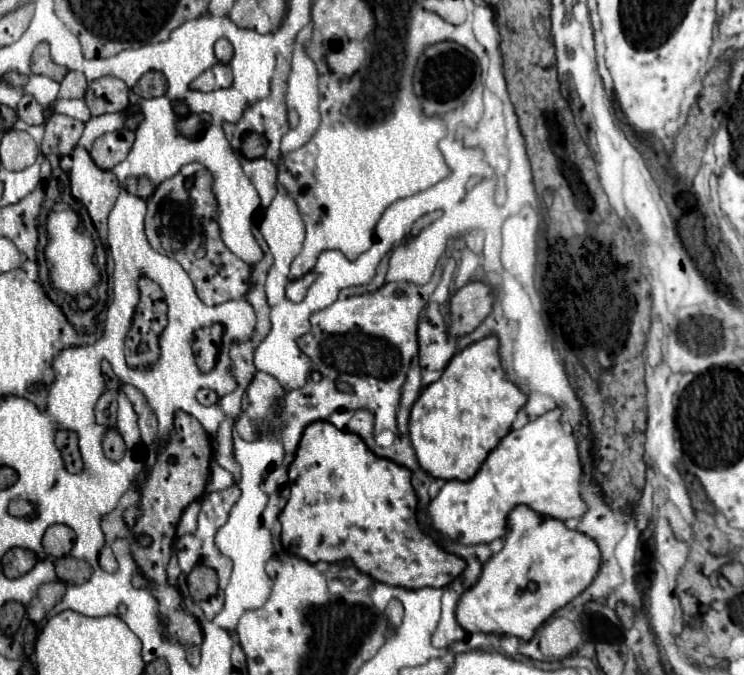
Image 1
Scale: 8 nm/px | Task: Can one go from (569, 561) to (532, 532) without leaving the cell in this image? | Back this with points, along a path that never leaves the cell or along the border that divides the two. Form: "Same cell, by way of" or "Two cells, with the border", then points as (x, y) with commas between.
Same cell, by way of (571, 563), (558, 568)

